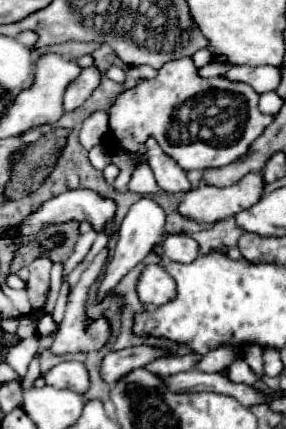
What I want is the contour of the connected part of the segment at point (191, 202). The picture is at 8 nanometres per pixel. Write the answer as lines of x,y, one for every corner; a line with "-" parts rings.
249,173
245,175
241,181
237,181
235,185
231,187
209,187
209,185
203,185
199,189
193,189
189,193
185,193
177,205
177,211
181,217
185,219
191,219
191,221
197,221
197,223
207,223
207,225
213,225
213,223
219,223
219,221
225,221
233,215
237,215
239,211
243,209
249,209
253,207
261,195
263,195
263,177
261,173

